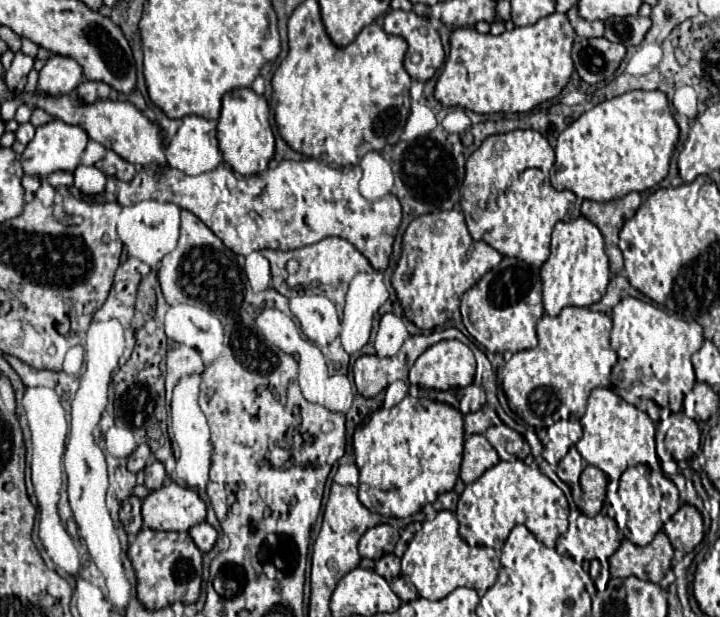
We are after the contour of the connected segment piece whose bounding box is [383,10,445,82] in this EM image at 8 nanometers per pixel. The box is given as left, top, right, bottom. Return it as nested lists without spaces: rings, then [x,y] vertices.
[[[391,10],[385,16],[383,28],[385,32],[397,34],[407,40],[409,50],[405,58],[405,70],[411,78],[427,82],[435,76],[435,72],[441,68],[445,60],[445,52],[437,28],[433,28],[427,18],[415,14],[413,10]]]

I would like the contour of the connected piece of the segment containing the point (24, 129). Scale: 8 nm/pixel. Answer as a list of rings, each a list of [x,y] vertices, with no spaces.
[[[29,122],[27,124],[21,124],[15,134],[17,134],[17,142],[29,144],[29,140],[33,140],[33,136],[35,136],[35,126],[29,124]]]

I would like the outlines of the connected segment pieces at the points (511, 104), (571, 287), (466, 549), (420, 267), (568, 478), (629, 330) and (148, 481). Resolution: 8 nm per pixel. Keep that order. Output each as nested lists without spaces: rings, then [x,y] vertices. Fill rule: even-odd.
[[[551,14],[541,18],[537,24],[515,28],[511,32],[503,32],[499,36],[479,34],[475,28],[457,28],[449,38],[449,58],[443,64],[443,72],[435,84],[435,100],[445,108],[465,108],[477,114],[493,113],[526,113],[539,106],[545,100],[551,100],[561,94],[567,86],[573,60],[571,46],[575,40],[575,30],[567,18],[567,14]]]
[[[583,216],[571,222],[557,222],[551,236],[551,256],[541,268],[545,312],[549,316],[559,316],[567,306],[591,306],[599,302],[605,296],[609,278],[609,260],[599,228]]]
[[[441,510],[437,518],[425,522],[423,528],[409,542],[409,548],[401,558],[400,575],[408,582],[413,582],[419,596],[427,600],[441,600],[457,586],[475,588],[483,596],[495,584],[501,568],[497,552],[487,546],[469,546],[457,530],[459,522],[455,518],[455,512]]]
[[[459,210],[431,212],[417,216],[405,230],[401,260],[393,272],[391,284],[397,292],[399,304],[415,326],[435,328],[449,320],[451,312],[447,308],[449,300],[461,298],[477,280],[501,262],[501,254],[469,236],[465,216]]]
[[[573,446],[573,448],[569,448],[567,456],[559,462],[557,475],[563,480],[563,482],[565,482],[565,484],[575,486],[575,484],[579,484],[581,472],[583,472],[583,466],[585,466],[585,462],[583,462],[581,454],[577,452],[577,448]]]
[[[623,298],[611,312],[613,330],[611,346],[615,348],[619,362],[611,372],[611,390],[617,392],[625,402],[641,408],[651,418],[661,422],[661,414],[667,406],[660,390],[679,389],[684,394],[692,391],[695,384],[695,370],[691,356],[703,344],[703,328],[695,320],[687,321],[669,312],[663,312],[655,304],[639,298]]]
[[[153,462],[149,466],[145,466],[145,486],[149,490],[157,490],[163,486],[165,482],[165,466],[161,462]]]

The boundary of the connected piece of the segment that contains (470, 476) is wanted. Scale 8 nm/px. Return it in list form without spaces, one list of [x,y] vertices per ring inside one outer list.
[[[473,434],[465,440],[465,452],[463,452],[459,478],[465,484],[471,484],[497,462],[499,462],[499,456],[495,448],[487,442],[487,438],[483,434]]]

